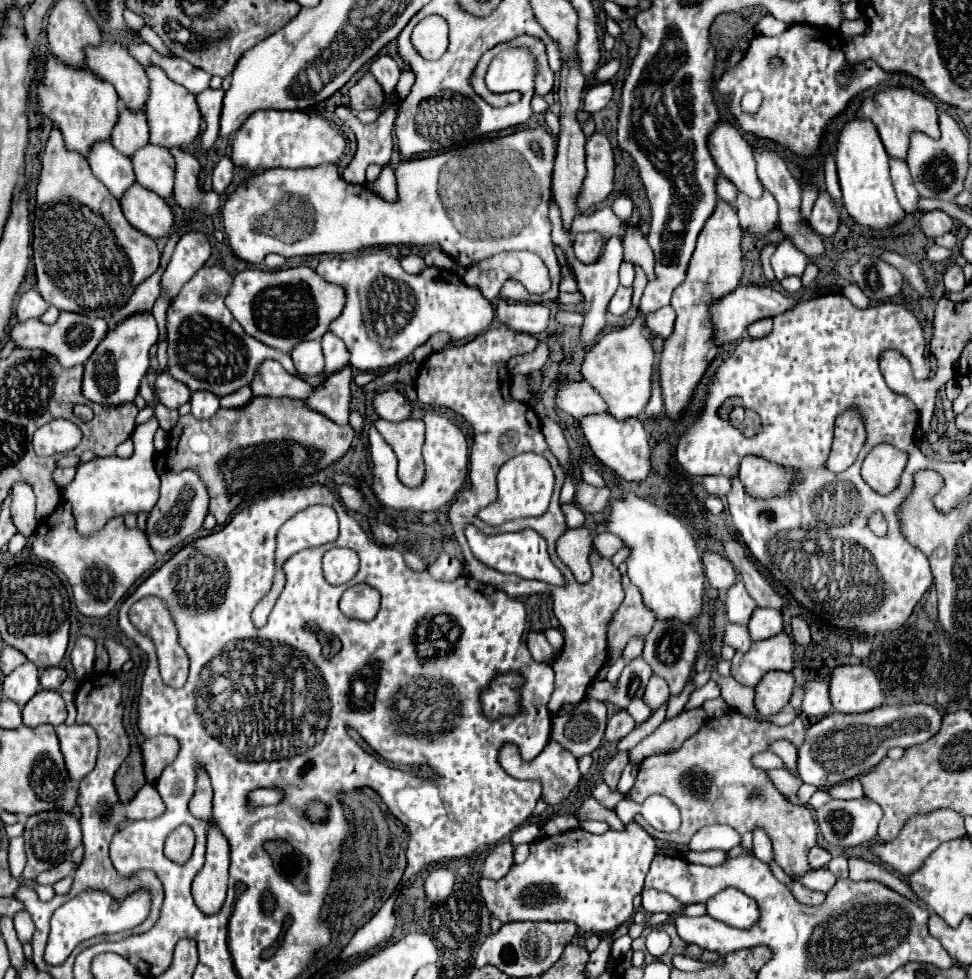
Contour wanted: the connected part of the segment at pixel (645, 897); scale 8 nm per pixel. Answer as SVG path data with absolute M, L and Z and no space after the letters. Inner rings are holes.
M642 889L642 907L646 913L660 913L660 911L680 911L686 907L682 901L676 897L656 891L656 889Z

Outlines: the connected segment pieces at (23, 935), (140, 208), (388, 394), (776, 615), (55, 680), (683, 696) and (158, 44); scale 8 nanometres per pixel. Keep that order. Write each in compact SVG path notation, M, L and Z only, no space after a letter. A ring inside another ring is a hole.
M26 910L18 912L13 918L14 928L20 943L30 943L32 933L35 931L35 925Z
M138 183L132 185L132 191L128 191L124 199L120 199L120 205L130 225L152 239L168 237L174 229L174 215L168 203Z
M388 389L388 391L382 391L374 397L374 409L376 413L386 419L386 421L406 421L412 413L412 405L410 401L398 393L396 389Z
M756 609L752 613L752 619L748 623L750 635L754 641L762 641L762 639L770 639L778 633L784 631L782 625L782 613L776 609Z
M52 667L52 669L44 669L42 673L40 673L40 687L42 689L58 689L62 683L64 683L64 679L66 679L68 675L66 675L66 671L62 669L62 667Z
M689 681L684 690L676 696L670 696L670 703L668 703L668 713L666 719L670 719L672 715L677 715L682 712L684 705L688 702L690 694L695 690L692 681Z
M144 25L140 31L138 31L138 35L148 43L148 45L152 45L152 47L156 47L162 55L170 55L170 51L166 49L166 45L162 43L162 39L148 27L148 25Z

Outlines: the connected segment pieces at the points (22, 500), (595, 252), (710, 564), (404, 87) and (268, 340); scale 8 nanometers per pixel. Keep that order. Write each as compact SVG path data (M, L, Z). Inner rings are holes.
M18 479L10 489L12 501L10 501L10 519L16 525L16 529L24 537L32 537L36 531L36 519L34 519L34 503L36 495L32 491L32 485L24 479Z
M578 233L574 235L574 255L580 263L596 263L604 247L600 233Z
M706 553L702 557L702 561L704 561L706 579L708 579L710 587L716 589L718 593L726 593L736 583L734 565L726 557L722 557L718 553Z
M404 71L404 73L400 75L398 87L396 87L396 103L398 103L398 105L400 105L400 103L406 99L406 95L410 93L412 83L414 83L414 75L412 75L412 71Z
M304 265L282 271L246 269L234 277L226 305L250 337L290 353L298 343L320 339L328 331L328 325L342 313L344 289L324 283L314 269Z

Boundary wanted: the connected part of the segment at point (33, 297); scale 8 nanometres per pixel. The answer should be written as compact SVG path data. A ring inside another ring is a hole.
M36 289L26 291L16 307L16 321L26 321L26 319L38 319L46 313L48 303L42 299L42 295Z

